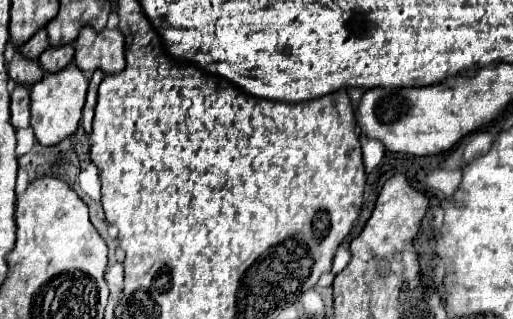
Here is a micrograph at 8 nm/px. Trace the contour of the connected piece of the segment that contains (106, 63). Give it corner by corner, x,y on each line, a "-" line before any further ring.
83,28
75,44
75,64
83,68
83,72
93,72
87,90
87,102
83,108
83,128
91,133
93,108
97,104
97,88
105,74
115,74
125,68
125,38
121,30
105,28
103,32
95,32
93,28

